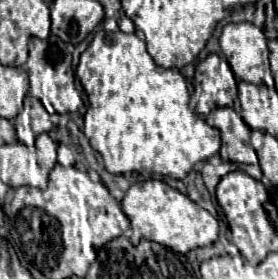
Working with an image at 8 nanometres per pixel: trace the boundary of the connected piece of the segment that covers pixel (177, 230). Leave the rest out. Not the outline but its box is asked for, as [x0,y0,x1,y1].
[122,179,218,253]

